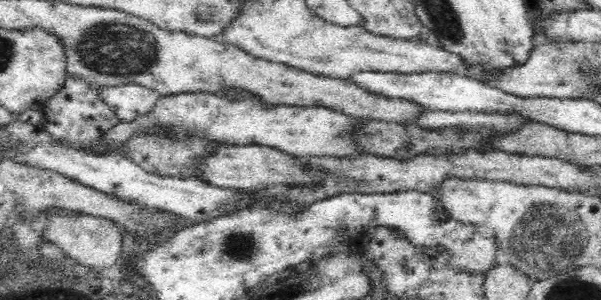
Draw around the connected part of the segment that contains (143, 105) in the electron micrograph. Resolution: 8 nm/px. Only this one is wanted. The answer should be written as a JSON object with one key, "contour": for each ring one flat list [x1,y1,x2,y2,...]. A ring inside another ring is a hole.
{"contour":[[136,84,105,87,99,93,99,99,120,122,136,120,150,113,160,98,161,95,153,89]]}

